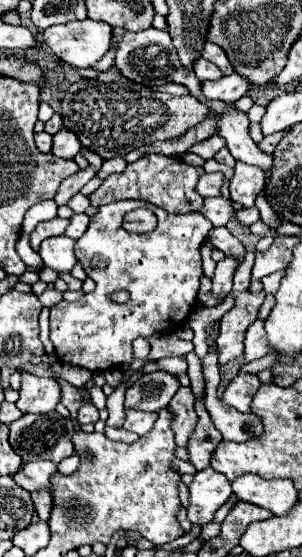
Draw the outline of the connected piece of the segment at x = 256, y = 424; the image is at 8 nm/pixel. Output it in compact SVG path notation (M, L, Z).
M207 388L205 394L205 408L211 414L215 428L223 434L225 440L249 442L263 434L263 420L257 414L243 414L235 408L221 404L221 400L217 398L217 388Z

